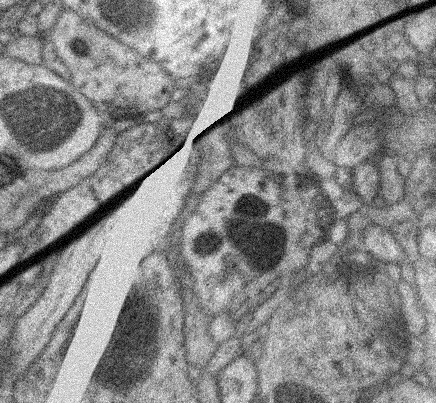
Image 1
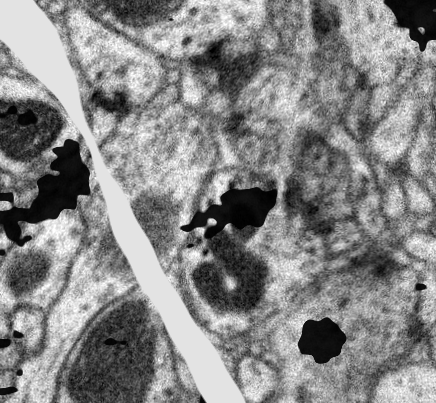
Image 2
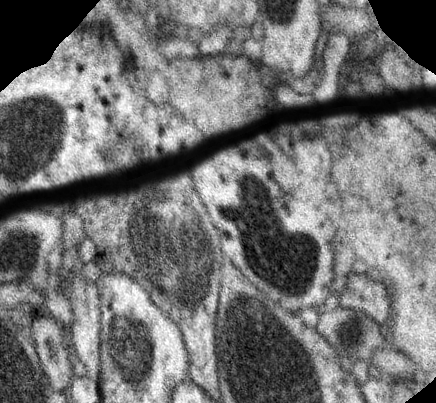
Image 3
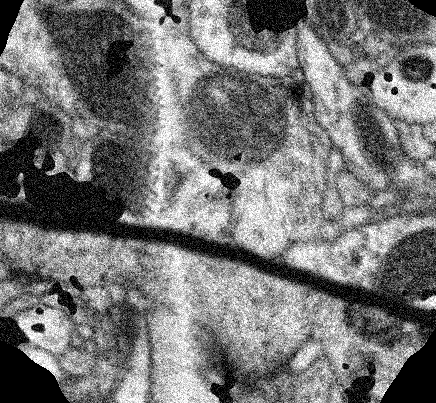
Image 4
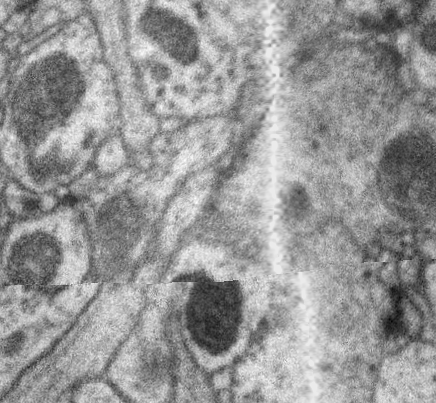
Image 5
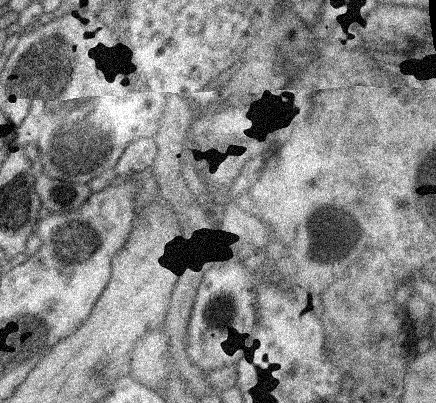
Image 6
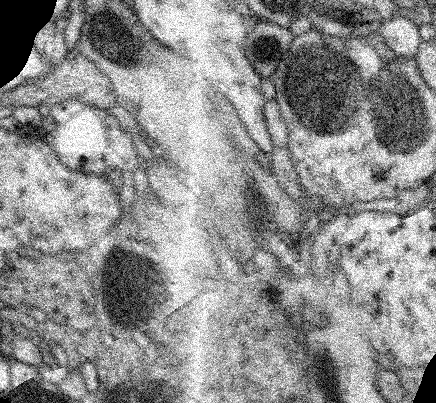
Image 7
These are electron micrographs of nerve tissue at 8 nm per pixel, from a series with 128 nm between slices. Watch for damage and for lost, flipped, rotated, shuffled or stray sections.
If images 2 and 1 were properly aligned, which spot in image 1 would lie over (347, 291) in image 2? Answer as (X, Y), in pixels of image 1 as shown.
(335, 285)

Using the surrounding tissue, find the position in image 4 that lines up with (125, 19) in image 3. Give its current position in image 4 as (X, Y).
(364, 349)

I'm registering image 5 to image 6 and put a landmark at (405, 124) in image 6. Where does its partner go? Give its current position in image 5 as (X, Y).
(369, 107)

